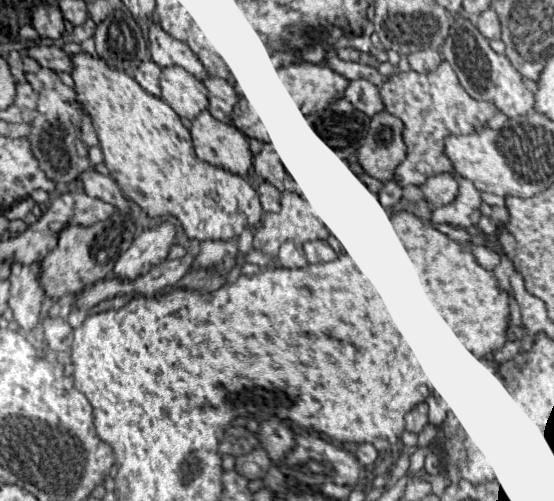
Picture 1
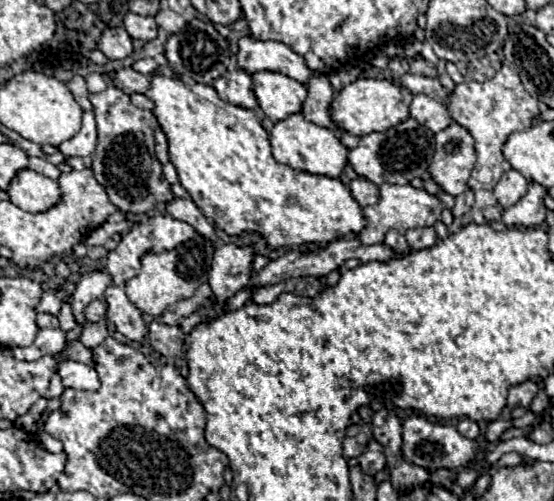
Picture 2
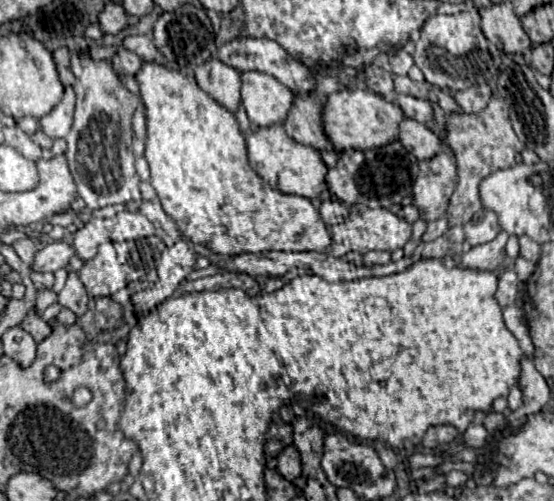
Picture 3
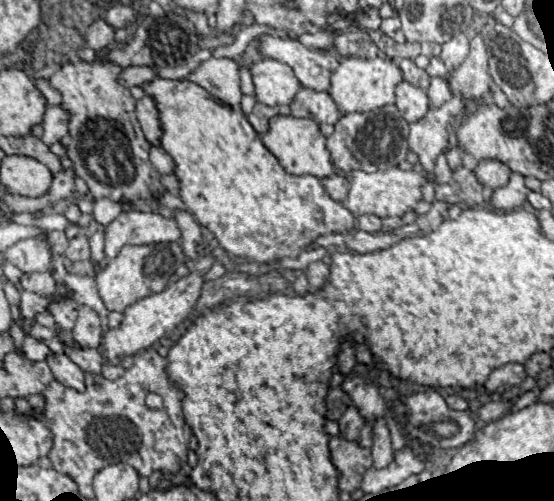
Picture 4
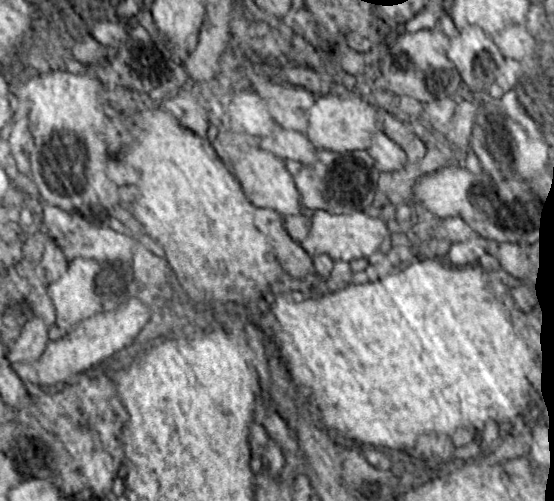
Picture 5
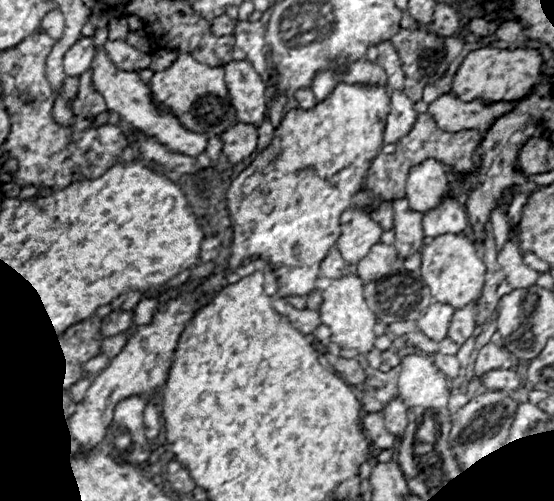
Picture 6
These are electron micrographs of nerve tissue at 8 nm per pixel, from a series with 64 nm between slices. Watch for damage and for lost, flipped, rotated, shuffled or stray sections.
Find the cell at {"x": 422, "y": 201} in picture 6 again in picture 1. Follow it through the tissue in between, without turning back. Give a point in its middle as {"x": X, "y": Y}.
{"x": 181, "y": 92}

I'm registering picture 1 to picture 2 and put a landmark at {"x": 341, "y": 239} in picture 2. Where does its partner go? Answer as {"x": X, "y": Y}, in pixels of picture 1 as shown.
{"x": 245, "y": 245}

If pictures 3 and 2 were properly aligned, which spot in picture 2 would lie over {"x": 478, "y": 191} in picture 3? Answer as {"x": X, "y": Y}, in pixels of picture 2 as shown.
{"x": 499, "y": 155}

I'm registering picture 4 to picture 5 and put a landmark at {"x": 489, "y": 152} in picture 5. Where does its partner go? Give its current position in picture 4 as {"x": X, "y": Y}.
{"x": 510, "y": 83}

